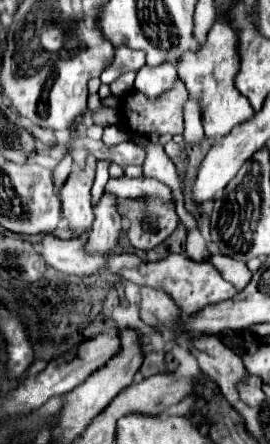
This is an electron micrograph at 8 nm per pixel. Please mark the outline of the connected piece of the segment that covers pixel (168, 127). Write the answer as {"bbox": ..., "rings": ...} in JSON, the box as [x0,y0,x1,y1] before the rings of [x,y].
{"bbox":[121,79,185,135],"rings":[[[181,79],[165,91],[155,101],[147,99],[141,91],[131,91],[123,97],[121,121],[137,135],[181,135],[183,119],[181,119],[181,103],[185,103],[185,83]]]}

